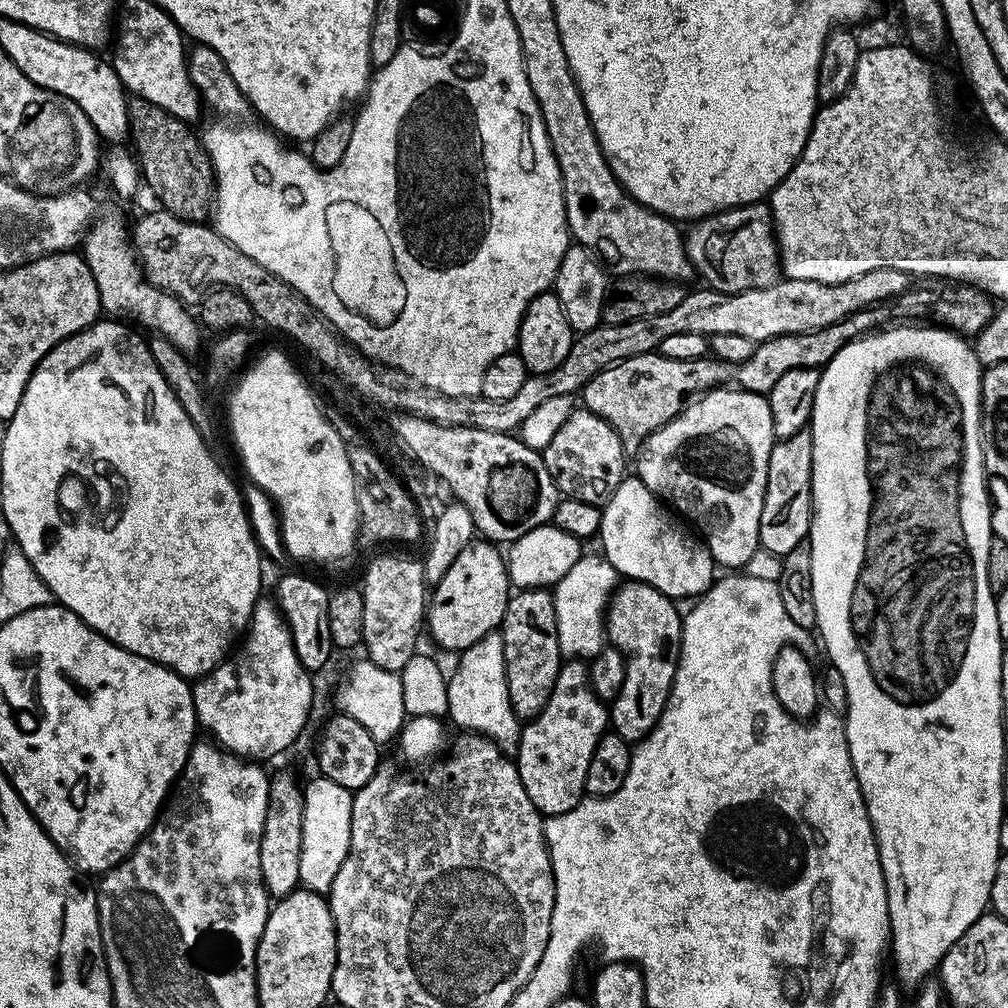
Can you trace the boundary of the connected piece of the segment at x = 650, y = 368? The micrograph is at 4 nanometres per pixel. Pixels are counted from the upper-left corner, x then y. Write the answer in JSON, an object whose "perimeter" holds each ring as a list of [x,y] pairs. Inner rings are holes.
{"perimeter":[[[920,282],[917,284],[920,284],[917,288],[916,285],[910,286],[902,294],[892,296],[889,300],[883,300],[881,304],[873,304],[871,308],[858,310],[854,314],[842,318],[842,322],[834,322],[817,332],[782,334],[769,340],[761,340],[755,345],[750,358],[737,364],[715,358],[675,360],[660,355],[659,351],[626,358],[620,364],[612,364],[606,370],[594,374],[594,378],[590,378],[590,382],[584,384],[582,389],[583,407],[587,411],[598,414],[598,418],[602,418],[616,431],[625,453],[636,454],[644,447],[646,438],[650,438],[650,434],[654,434],[662,426],[666,426],[666,422],[673,420],[684,409],[685,404],[705,392],[711,392],[714,388],[735,386],[744,389],[745,392],[767,394],[770,390],[774,390],[774,382],[778,382],[778,378],[782,378],[782,374],[799,368],[823,369],[825,364],[832,361],[834,354],[838,354],[838,350],[842,350],[842,346],[846,346],[851,340],[858,340],[861,336],[867,336],[889,326],[912,326],[917,322],[931,322],[941,330],[956,332],[965,338],[975,338],[990,322],[994,311],[993,297],[980,288],[975,288],[973,284],[959,282]]]}

